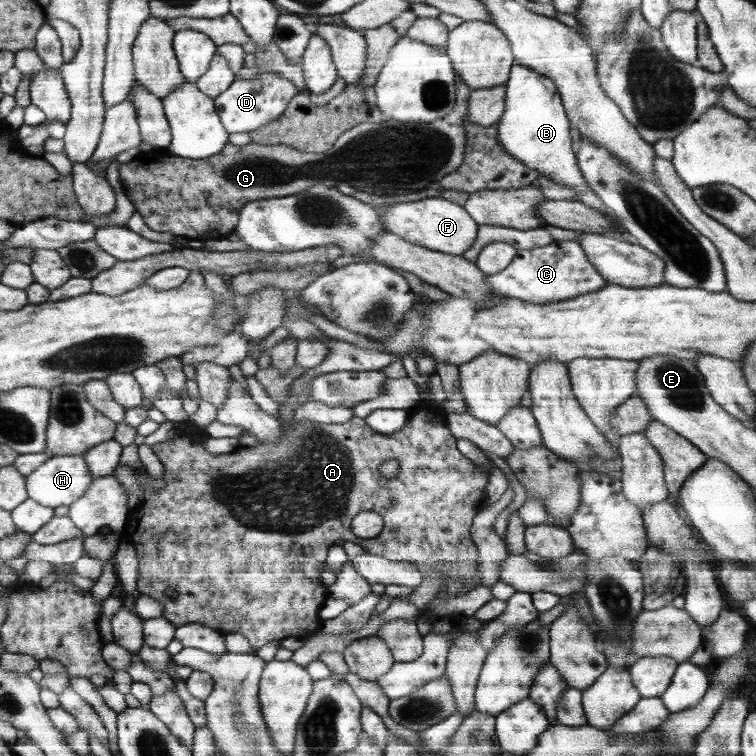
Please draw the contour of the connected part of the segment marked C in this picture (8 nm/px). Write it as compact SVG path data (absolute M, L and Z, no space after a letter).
M565 241L533 250L517 250L517 256L501 272L487 276L486 282L498 296L520 298L526 302L560 302L598 291L607 281L586 259L579 242Z

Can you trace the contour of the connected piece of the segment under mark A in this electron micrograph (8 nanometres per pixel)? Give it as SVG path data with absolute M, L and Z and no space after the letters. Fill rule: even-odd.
M420 410L418 412L411 411L407 423L392 434L380 434L375 431L368 423L360 417L354 417L348 422L340 423L321 423L316 421L301 420L294 422L293 425L285 424L283 435L277 443L266 443L254 447L238 447L228 454L210 454L207 447L204 446L206 434L199 431L197 426L186 420L182 422L180 431L174 438L153 444L152 450L164 465L164 469L158 472L134 468L139 476L140 486L144 489L145 498L136 506L128 516L128 522L125 529L125 537L132 541L135 546L135 551L138 557L138 590L140 594L153 598L158 601L163 608L162 618L165 618L170 624L175 627L182 626L188 623L200 623L222 634L229 632L237 632L246 637L250 647L259 649L267 645L273 640L278 640L292 636L298 636L306 641L310 636L313 636L322 627L322 621L319 618L319 610L322 608L323 602L328 598L328 588L320 581L320 573L325 566L325 560L328 554L328 548L334 545L336 540L352 541L358 543L365 552L374 553L383 556L391 561L410 561L416 563L422 576L432 572L438 572L448 576L446 586L439 591L440 594L434 598L429 605L427 620L440 620L442 617L454 618L456 622L466 616L454 615L452 612L446 613L443 610L443 604L449 595L459 595L476 588L479 584L479 576L477 576L477 548L471 537L470 528L473 524L473 518L480 510L482 500L484 500L484 489L489 481L490 472L480 470L469 458L466 458L457 449L457 438L448 427L448 422L442 420L442 414L432 414L432 410ZM388 459L398 461L400 470L398 474L388 480L384 478L379 471L379 466ZM147 474L151 479L164 479L165 486L160 490L155 487L150 487L146 482ZM374 511L383 518L384 526L382 532L374 538L360 538L351 532L352 519L359 512ZM292 544L300 544L302 551L300 554L293 553ZM169 588L178 591L176 597L166 597L164 592Z

